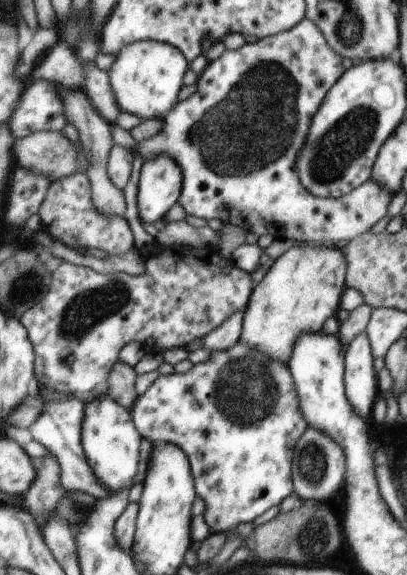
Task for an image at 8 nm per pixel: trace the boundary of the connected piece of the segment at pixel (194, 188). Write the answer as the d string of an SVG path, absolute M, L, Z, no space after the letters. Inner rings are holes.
M308 18L301 20L295 27L291 27L288 31L277 35L268 36L259 39L255 43L246 43L236 50L225 49L219 58L208 61L203 71L198 75L195 84L195 92L184 98L181 102L177 102L175 106L163 116L163 129L159 134L138 143L137 150L141 154L143 161L149 157L152 159L155 155L170 156L178 165L181 172L184 173L184 188L181 191L180 205L187 215L197 216L208 221L210 218L221 220L223 224L233 224L239 226L246 232L252 232L258 237L263 234L271 234L273 240L281 240L291 238L295 242L302 243L335 243L339 240L355 239L356 236L370 230L371 226L385 216L387 212L387 204L391 200L391 191L377 184L372 178L365 180L355 190L337 198L318 197L313 195L300 183L300 177L297 174L296 160L300 158L300 150L304 145L304 140L312 122L312 116L316 114L323 102L328 90L335 86L336 80L340 78L343 72L341 66L340 53L337 53L325 40L325 36L317 28L317 24Z

